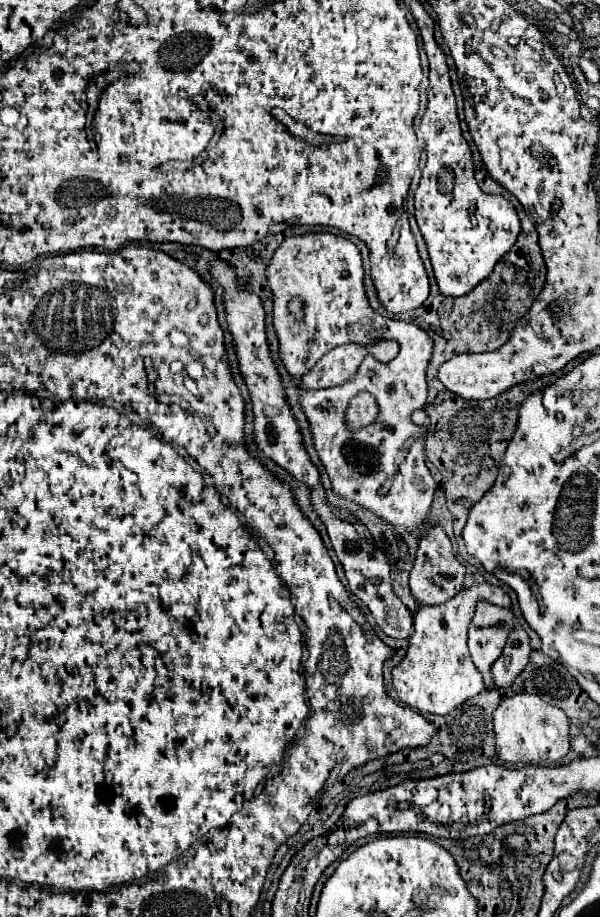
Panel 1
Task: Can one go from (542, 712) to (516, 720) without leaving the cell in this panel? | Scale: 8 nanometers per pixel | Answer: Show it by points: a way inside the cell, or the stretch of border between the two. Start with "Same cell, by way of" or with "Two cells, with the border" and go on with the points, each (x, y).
Same cell, by way of (530, 721)

